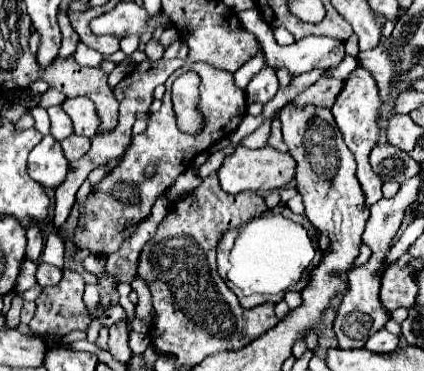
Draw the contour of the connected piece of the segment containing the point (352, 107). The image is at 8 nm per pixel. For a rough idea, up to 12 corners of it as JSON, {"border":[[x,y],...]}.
{"border":[[358,66],[332,106],[366,204],[382,198],[368,154],[380,138],[378,88]]}

